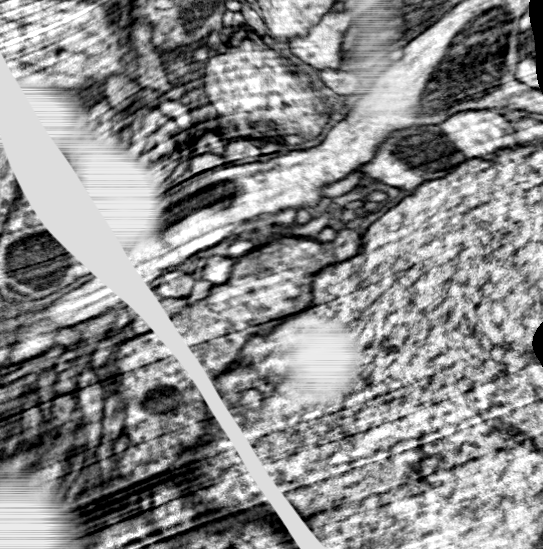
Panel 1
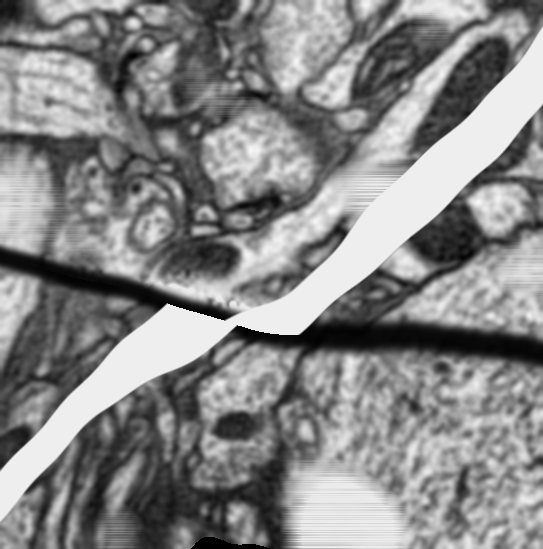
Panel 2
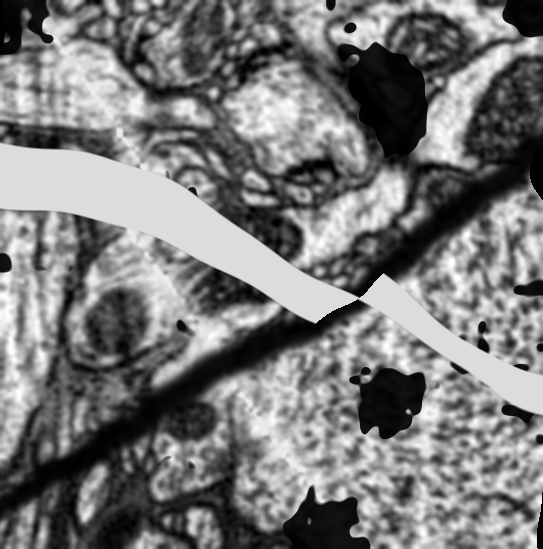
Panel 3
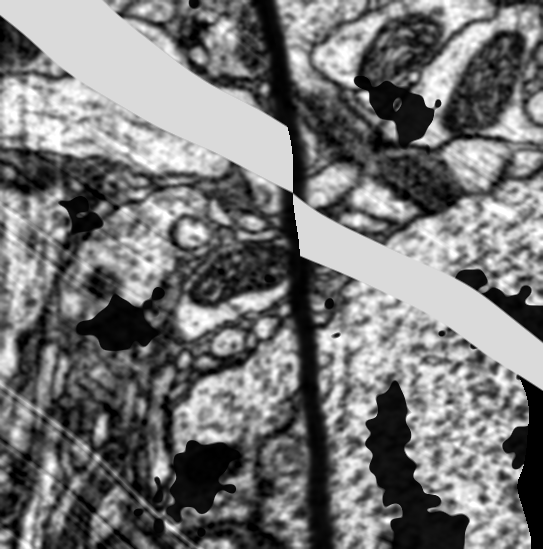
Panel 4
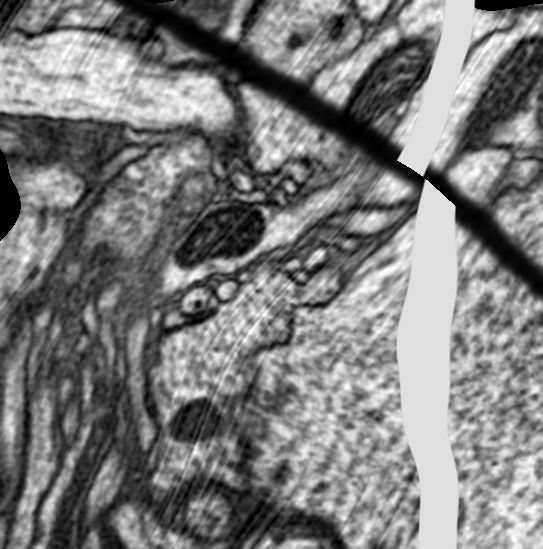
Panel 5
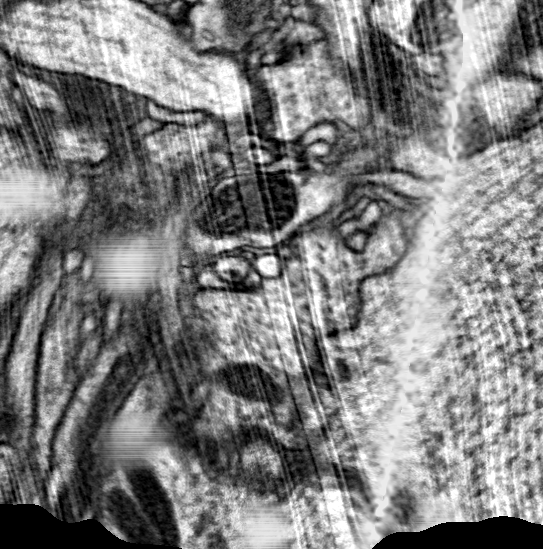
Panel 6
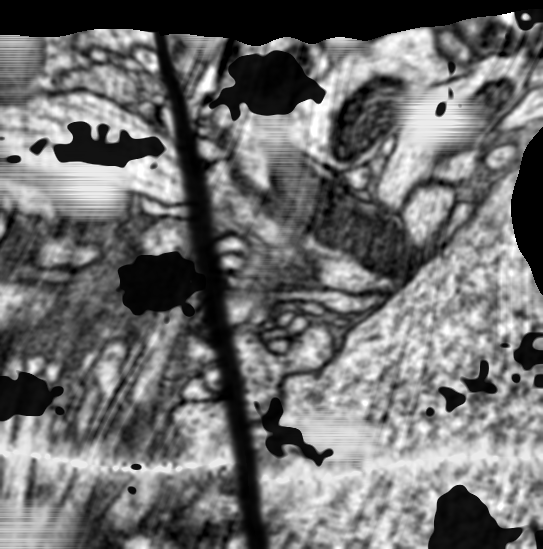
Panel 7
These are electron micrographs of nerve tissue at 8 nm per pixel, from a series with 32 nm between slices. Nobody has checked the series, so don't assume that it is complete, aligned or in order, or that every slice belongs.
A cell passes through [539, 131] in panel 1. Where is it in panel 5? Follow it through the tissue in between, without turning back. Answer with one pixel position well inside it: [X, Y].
[522, 173]

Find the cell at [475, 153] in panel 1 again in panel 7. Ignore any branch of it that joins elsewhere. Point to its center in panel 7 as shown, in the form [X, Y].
[425, 209]

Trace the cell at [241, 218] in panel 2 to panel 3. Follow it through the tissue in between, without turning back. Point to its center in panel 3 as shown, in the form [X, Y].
[299, 195]

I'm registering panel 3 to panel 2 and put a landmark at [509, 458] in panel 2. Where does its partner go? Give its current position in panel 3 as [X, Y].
[463, 485]

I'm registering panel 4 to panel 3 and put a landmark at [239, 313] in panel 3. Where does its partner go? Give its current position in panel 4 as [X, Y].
[244, 298]

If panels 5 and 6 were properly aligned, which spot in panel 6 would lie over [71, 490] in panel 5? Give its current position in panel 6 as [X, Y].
[86, 422]

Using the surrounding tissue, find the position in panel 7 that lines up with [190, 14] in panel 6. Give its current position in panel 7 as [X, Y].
[161, 115]

